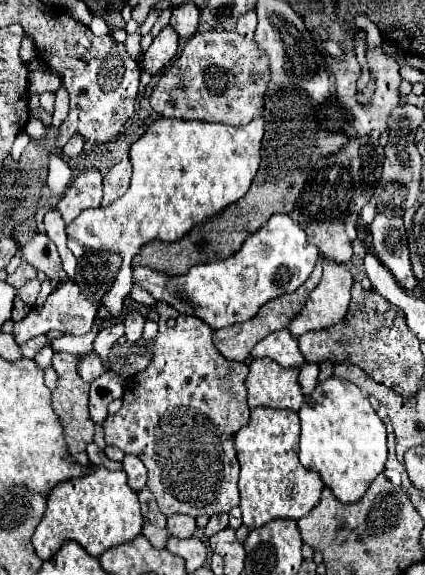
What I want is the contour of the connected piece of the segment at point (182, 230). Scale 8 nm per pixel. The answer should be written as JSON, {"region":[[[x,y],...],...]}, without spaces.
{"region":[[[264,109],[242,127],[228,127],[222,123],[204,121],[184,121],[184,119],[164,119],[154,121],[148,131],[130,147],[130,161],[134,165],[132,181],[128,191],[108,207],[84,211],[72,225],[66,227],[68,237],[76,239],[90,249],[108,249],[122,255],[122,269],[130,269],[132,257],[144,243],[154,239],[178,241],[194,225],[216,215],[226,205],[236,203],[246,195],[250,183],[260,165],[260,147],[264,137]]]}

